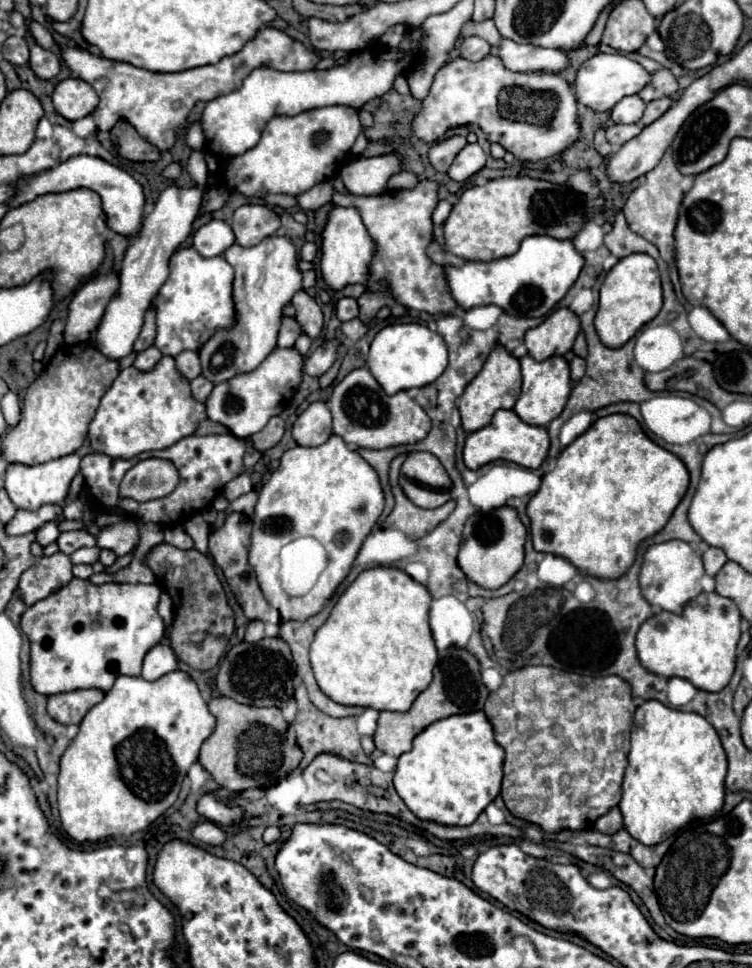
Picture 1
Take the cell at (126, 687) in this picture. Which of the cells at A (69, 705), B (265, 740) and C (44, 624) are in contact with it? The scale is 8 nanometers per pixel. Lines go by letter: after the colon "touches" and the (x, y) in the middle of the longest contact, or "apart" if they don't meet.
A: touches (92, 707)
B: touches (212, 730)
C: touches (121, 675)

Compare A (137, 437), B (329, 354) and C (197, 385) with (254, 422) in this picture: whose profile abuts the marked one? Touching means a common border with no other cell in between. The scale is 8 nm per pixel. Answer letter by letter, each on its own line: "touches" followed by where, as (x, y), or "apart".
A: touches (206, 410)
B: touches (302, 366)
C: touches (210, 393)

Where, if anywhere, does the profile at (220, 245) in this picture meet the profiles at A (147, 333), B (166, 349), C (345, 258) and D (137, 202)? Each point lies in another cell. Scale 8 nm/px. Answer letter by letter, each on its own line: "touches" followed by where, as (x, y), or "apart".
A: apart
B: touches (203, 255)
C: apart
D: apart

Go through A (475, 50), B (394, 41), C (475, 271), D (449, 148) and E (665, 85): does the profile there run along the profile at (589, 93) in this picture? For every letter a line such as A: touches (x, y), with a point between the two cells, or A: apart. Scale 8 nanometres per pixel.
A: apart
B: apart
C: apart
D: apart
E: touches (645, 85)

